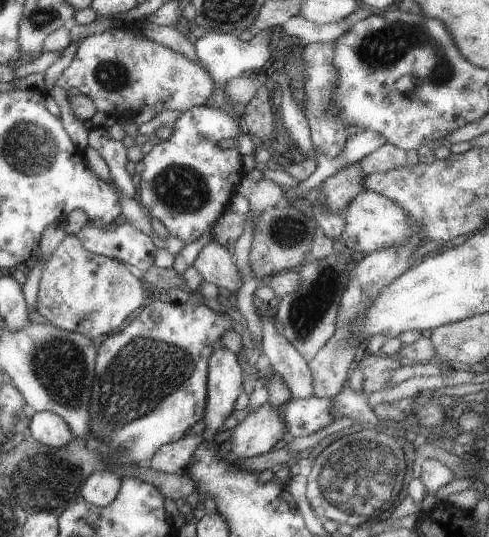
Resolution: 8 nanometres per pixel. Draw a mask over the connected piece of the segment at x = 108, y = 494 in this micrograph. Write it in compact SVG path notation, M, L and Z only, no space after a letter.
M94 471L90 473L80 489L83 502L98 507L105 507L119 493L122 479L111 471Z

